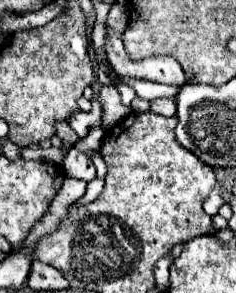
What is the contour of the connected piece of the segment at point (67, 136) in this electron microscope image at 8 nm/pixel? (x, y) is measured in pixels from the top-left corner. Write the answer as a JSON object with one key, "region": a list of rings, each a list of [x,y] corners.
{"region":[[[58,123],[58,125],[56,125],[56,135],[58,135],[64,143],[68,143],[68,145],[74,145],[74,143],[80,141],[80,137],[76,135],[76,131],[74,131],[68,123]]]}

